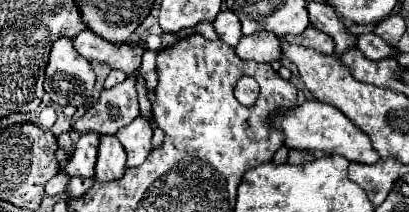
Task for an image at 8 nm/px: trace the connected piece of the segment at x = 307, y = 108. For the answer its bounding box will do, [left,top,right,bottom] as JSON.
[273,100,379,164]

